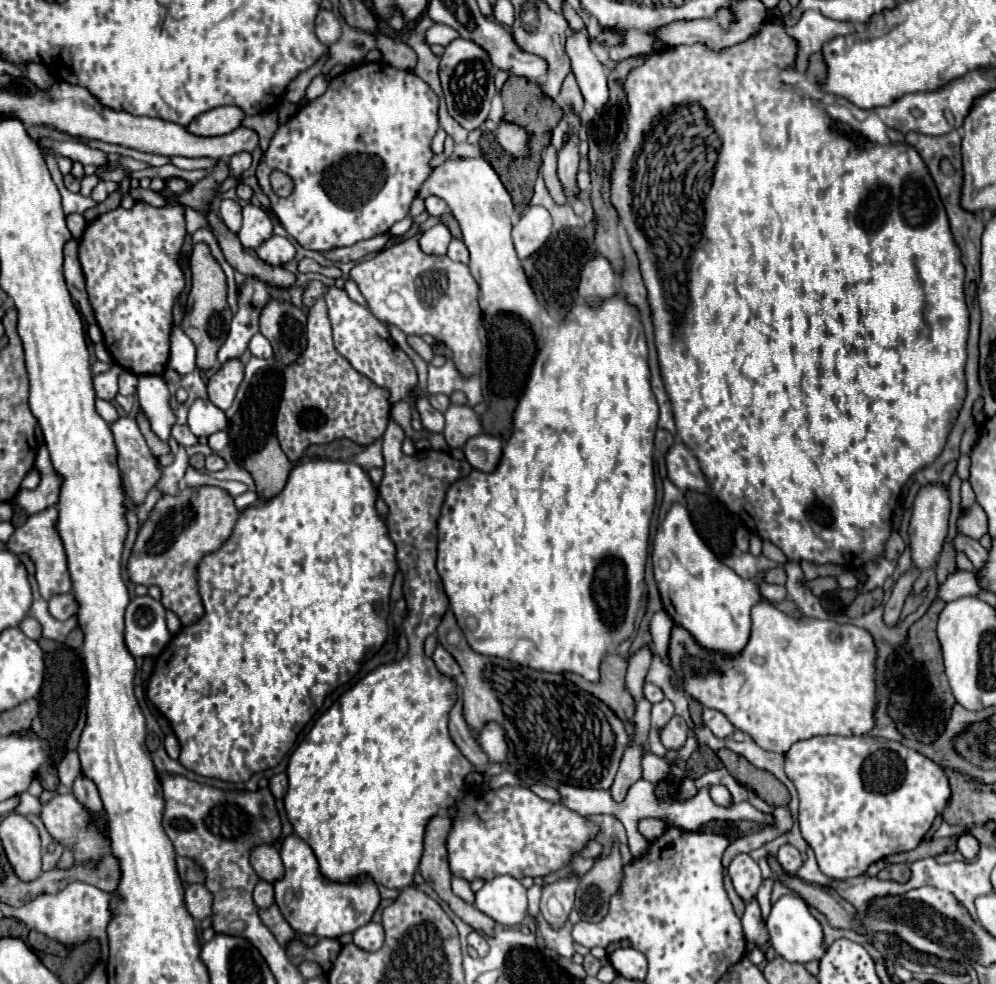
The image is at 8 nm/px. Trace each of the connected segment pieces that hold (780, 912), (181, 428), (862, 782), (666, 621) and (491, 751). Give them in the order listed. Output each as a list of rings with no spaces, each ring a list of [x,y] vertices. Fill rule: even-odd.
[[[794,895],[780,897],[776,901],[776,905],[772,905],[772,911],[766,919],[766,927],[768,927],[768,933],[770,933],[770,945],[786,961],[804,965],[804,963],[810,963],[810,961],[820,961],[820,957],[824,957],[826,947],[824,947],[822,925],[818,923],[818,919],[812,917],[812,913],[808,911],[808,905],[804,903],[802,897],[794,897]]]
[[[174,425],[174,427],[172,427],[172,437],[174,437],[180,445],[184,445],[184,447],[190,447],[190,445],[196,445],[196,443],[198,443],[196,435],[194,435],[186,425]]]
[[[822,735],[798,741],[786,753],[786,775],[798,789],[798,823],[802,837],[814,849],[822,873],[832,879],[858,877],[868,869],[868,865],[888,855],[916,849],[934,817],[944,811],[948,795],[952,793],[948,777],[940,765],[904,743],[876,739],[872,735]]]
[[[656,611],[652,621],[650,621],[650,631],[652,631],[652,645],[654,653],[662,659],[662,663],[670,665],[668,661],[668,641],[670,641],[670,631],[672,631],[674,621],[666,615],[666,611]]]
[[[486,723],[484,729],[478,733],[478,743],[492,761],[496,761],[496,763],[506,761],[508,747],[506,747],[506,739],[504,739],[504,729],[498,723]]]

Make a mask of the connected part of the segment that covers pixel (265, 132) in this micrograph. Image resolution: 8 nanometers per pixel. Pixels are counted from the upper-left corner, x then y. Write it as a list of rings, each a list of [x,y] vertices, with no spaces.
[[[274,113],[268,115],[254,115],[254,117],[244,117],[242,119],[242,127],[250,127],[254,131],[258,131],[260,135],[260,149],[262,153],[266,153],[276,129],[278,129],[278,119]]]

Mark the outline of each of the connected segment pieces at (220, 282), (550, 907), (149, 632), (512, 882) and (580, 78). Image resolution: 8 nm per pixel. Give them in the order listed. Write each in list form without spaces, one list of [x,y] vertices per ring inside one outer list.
[[[204,243],[194,245],[192,255],[190,255],[190,269],[192,269],[192,289],[190,289],[190,295],[186,301],[182,329],[196,345],[198,369],[208,371],[216,363],[216,353],[218,353],[220,345],[226,341],[228,325],[232,319],[232,313],[226,303],[226,277],[224,277],[220,265],[210,257],[208,247]]]
[[[570,873],[546,887],[542,887],[542,899],[540,899],[540,911],[544,919],[552,927],[560,927],[574,905],[574,891],[578,887],[576,873]]]
[[[150,595],[134,597],[126,609],[124,641],[134,657],[156,657],[172,639],[166,627],[166,609]]]
[[[500,875],[486,881],[480,891],[476,891],[474,907],[492,917],[500,925],[520,925],[528,913],[526,889],[516,877]]]
[[[568,31],[566,37],[566,53],[572,63],[572,71],[580,85],[586,103],[592,103],[596,109],[604,107],[608,101],[608,85],[606,71],[602,63],[596,59],[588,37],[582,31]]]

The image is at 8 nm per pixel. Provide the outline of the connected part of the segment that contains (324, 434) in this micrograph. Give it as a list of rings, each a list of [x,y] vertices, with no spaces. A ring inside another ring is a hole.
[[[320,299],[308,311],[308,347],[302,357],[284,369],[284,395],[276,417],[276,433],[286,457],[296,463],[304,449],[314,443],[350,439],[358,445],[372,445],[386,431],[390,421],[388,393],[350,367],[336,353],[326,305]]]

